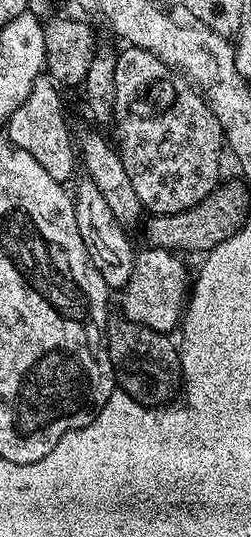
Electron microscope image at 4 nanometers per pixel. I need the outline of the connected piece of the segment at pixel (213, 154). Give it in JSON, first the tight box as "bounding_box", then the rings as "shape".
{"bounding_box":[113,47,225,215],"shape":[[[130,47],[124,48],[124,50],[124,53],[122,54],[120,52],[115,59],[115,103],[116,106],[119,107],[127,105],[127,113],[120,112],[113,125],[113,130],[115,129],[116,135],[119,136],[119,143],[117,141],[119,158],[123,160],[125,171],[133,183],[133,191],[137,191],[140,206],[142,206],[144,210],[151,209],[147,211],[155,215],[160,213],[180,213],[189,207],[193,207],[197,203],[201,203],[201,199],[205,199],[214,191],[216,185],[220,184],[219,160],[222,159],[223,153],[225,157],[223,128],[221,127],[221,123],[217,123],[217,115],[213,115],[213,111],[209,108],[206,101],[203,100],[202,93],[200,93],[186,77],[182,77],[182,75],[176,73],[174,69],[171,69],[165,63],[161,63],[161,61],[149,51],[145,51],[144,49],[132,49]]]}

